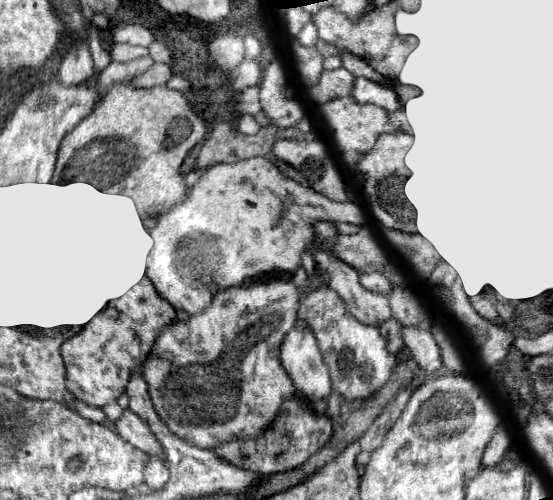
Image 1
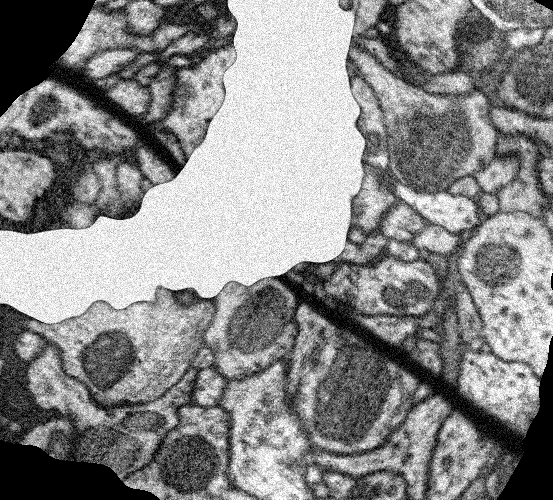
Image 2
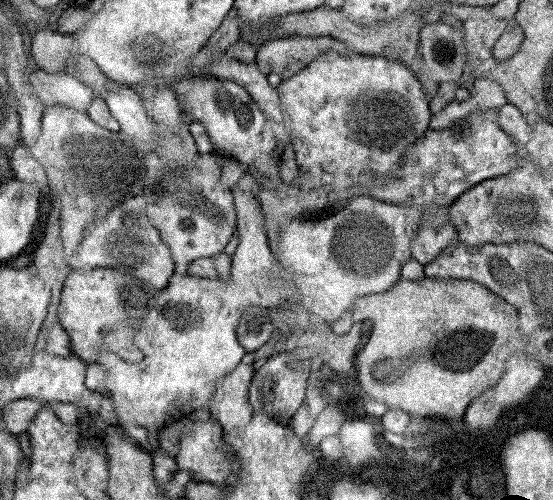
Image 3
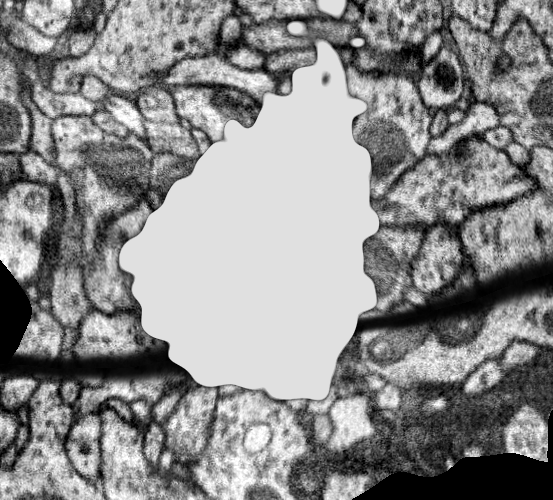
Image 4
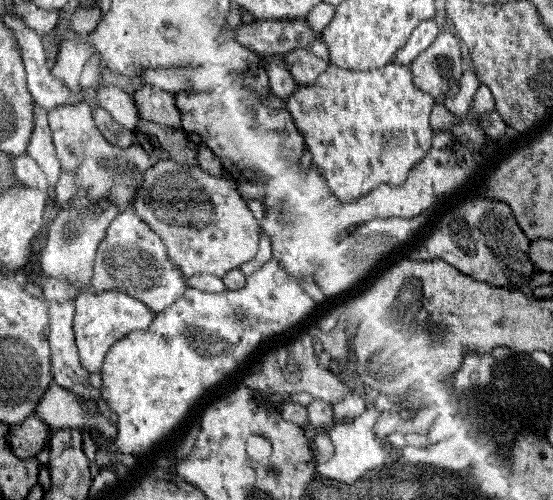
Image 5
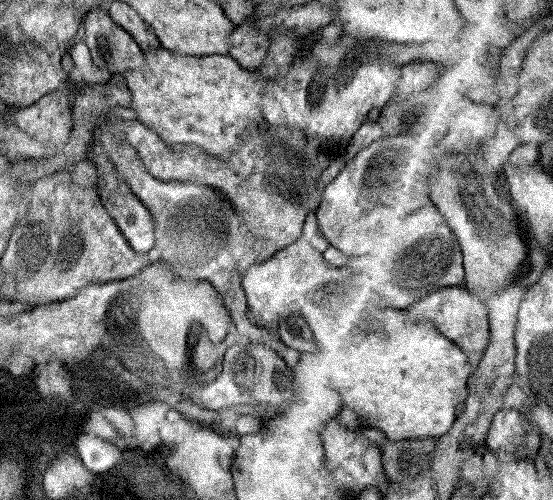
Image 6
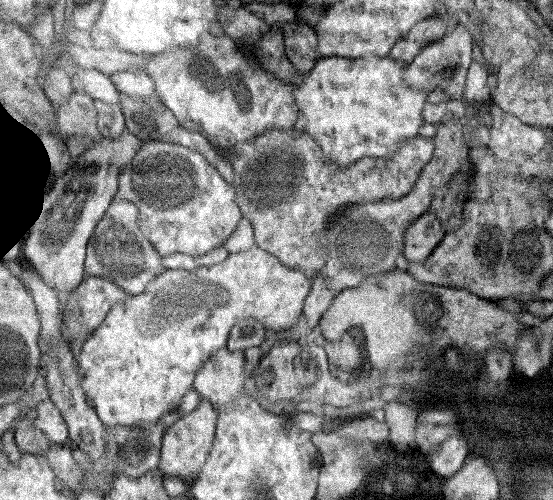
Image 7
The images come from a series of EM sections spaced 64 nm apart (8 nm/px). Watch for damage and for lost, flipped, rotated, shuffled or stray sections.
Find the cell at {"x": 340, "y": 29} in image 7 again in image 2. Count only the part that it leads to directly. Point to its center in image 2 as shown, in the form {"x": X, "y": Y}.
{"x": 456, "y": 460}

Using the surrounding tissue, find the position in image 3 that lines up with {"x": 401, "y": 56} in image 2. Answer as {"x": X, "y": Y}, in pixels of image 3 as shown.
{"x": 39, "y": 232}

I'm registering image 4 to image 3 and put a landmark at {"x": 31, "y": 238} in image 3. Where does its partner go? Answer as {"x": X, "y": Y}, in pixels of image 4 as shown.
{"x": 46, "y": 254}

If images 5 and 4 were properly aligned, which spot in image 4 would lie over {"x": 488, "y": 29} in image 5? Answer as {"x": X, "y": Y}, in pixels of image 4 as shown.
{"x": 489, "y": 53}

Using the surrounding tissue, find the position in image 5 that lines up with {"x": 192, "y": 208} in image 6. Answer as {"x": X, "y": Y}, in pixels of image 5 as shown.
{"x": 382, "y": 244}

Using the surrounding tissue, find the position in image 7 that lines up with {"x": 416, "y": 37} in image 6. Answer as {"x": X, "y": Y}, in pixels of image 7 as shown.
{"x": 138, "y": 48}

